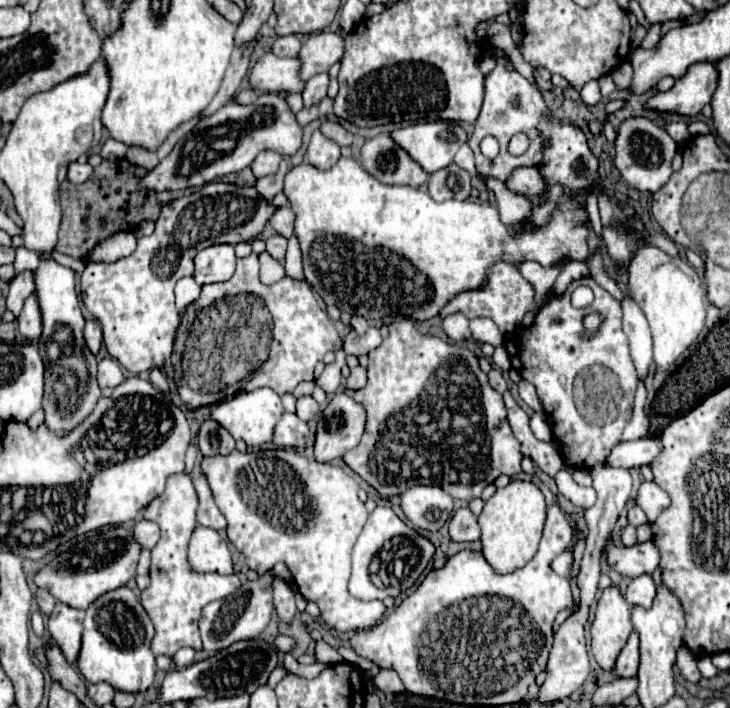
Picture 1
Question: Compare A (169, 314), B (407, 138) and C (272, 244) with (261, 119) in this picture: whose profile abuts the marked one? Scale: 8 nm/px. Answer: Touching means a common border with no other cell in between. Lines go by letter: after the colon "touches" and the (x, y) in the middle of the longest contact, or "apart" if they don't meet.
A: touches (210, 182)
B: apart
C: apart

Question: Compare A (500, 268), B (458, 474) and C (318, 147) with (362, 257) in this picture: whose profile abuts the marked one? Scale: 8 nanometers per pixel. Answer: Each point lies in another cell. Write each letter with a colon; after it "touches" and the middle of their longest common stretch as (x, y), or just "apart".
A: touches (483, 281)
B: touches (407, 316)
C: touches (322, 168)

